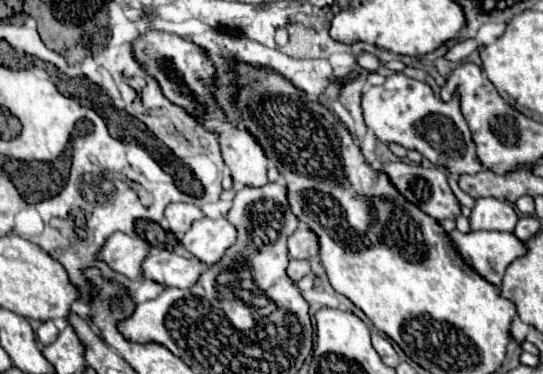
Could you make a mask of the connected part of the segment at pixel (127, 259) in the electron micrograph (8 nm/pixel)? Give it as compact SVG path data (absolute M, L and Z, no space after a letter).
M114 232L98 252L98 260L106 262L114 272L136 278L140 274L140 260L148 256L148 248L150 244L140 238L130 238L122 232Z

